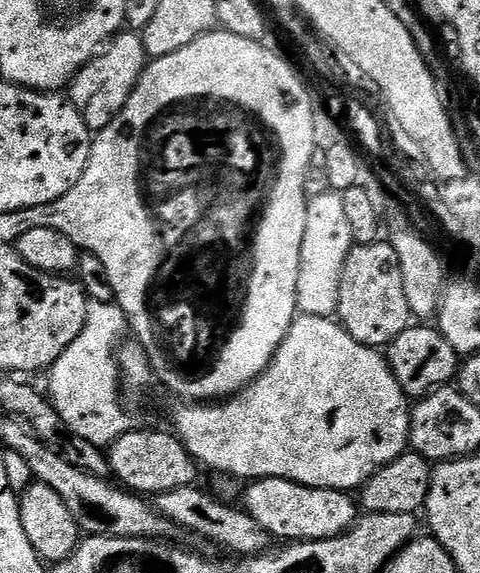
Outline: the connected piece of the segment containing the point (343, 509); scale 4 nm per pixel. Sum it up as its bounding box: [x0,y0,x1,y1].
[244,478,360,543]

